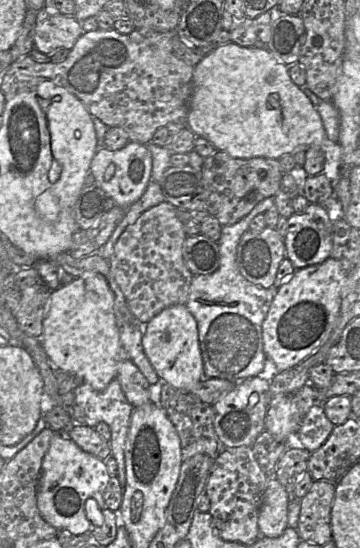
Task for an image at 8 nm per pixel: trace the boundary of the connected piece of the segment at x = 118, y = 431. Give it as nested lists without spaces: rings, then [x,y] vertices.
[[[113,379],[107,388],[103,391],[95,391],[89,384],[82,384],[74,390],[74,402],[79,405],[85,414],[85,424],[95,428],[100,422],[108,424],[111,430],[111,455],[118,464],[119,483],[121,486],[121,494],[123,497],[126,485],[126,466],[125,466],[125,443],[128,436],[130,427],[131,415],[133,406],[128,402],[125,397],[118,379]]]

